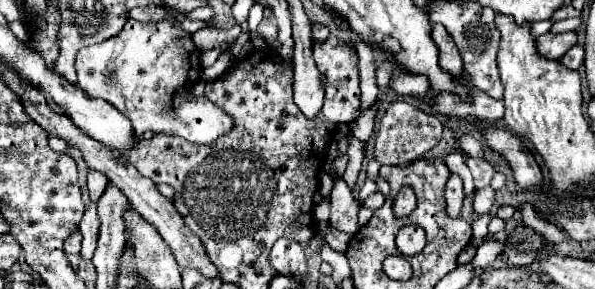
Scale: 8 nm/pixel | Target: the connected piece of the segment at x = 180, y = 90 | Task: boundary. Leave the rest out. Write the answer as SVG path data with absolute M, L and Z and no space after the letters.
M129 19L117 37L109 37L103 43L81 49L81 53L77 53L75 65L77 85L89 97L101 97L107 103L111 103L117 111L121 111L131 121L135 137L141 137L145 131L155 131L165 135L179 135L191 143L205 145L215 141L219 135L227 133L233 127L233 119L223 109L219 109L207 97L195 97L191 93L193 85L201 81L201 51L197 53L191 33L167 21L141 23Z

